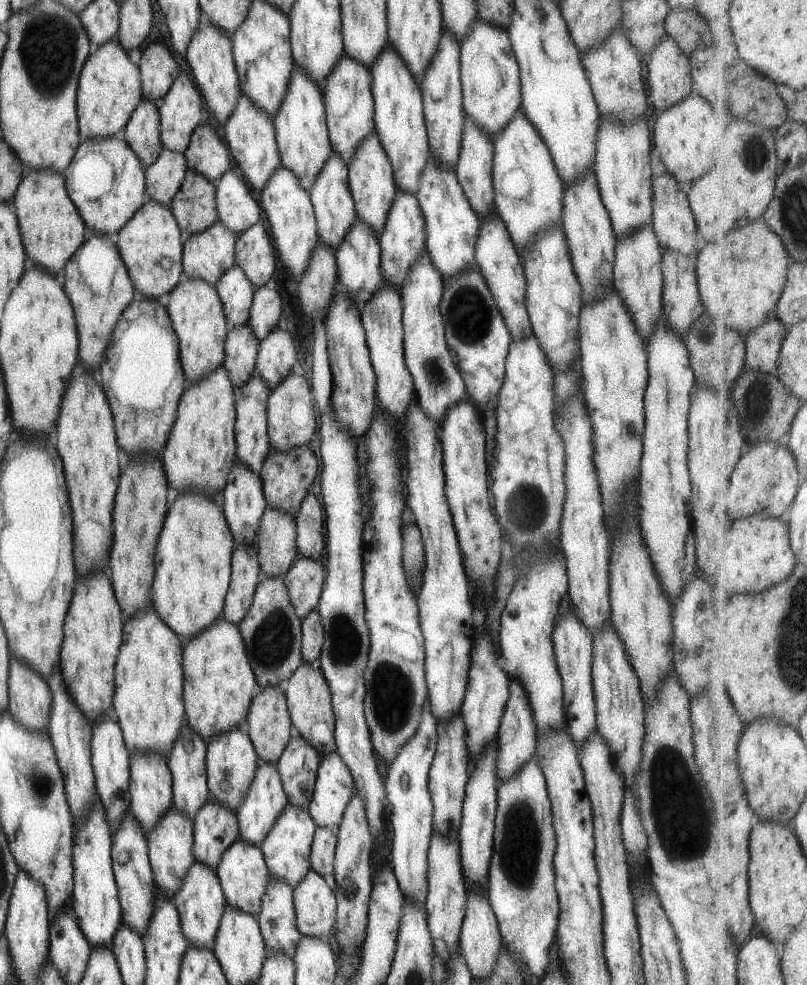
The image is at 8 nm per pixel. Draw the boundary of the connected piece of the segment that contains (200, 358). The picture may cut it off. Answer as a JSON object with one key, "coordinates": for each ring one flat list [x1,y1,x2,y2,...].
{"coordinates":[[186,277,183,282,176,283,167,292,169,300,166,306,171,326,177,336,180,366,185,374,185,387,187,383,199,380,205,374,211,374,215,366,223,363,224,343,229,330,215,286,205,282,203,278]]}

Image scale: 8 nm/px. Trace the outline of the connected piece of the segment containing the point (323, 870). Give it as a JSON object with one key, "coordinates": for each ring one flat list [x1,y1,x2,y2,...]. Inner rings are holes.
{"coordinates":[[317,826,311,842,309,864,310,868,324,879,331,890,335,890,333,878,333,852,335,848,335,831,329,827]]}

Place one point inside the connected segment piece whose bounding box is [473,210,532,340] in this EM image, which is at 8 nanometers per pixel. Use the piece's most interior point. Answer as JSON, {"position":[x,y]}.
{"position":[496,258]}

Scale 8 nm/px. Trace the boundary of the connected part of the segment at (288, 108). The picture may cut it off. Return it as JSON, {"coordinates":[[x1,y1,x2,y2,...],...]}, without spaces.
{"coordinates":[[295,62,287,80,287,90,272,120,280,162,287,166,287,170,293,170,297,182,308,192,317,170,321,170,323,160,329,156,330,145,320,86,309,78,305,70,295,66]]}

